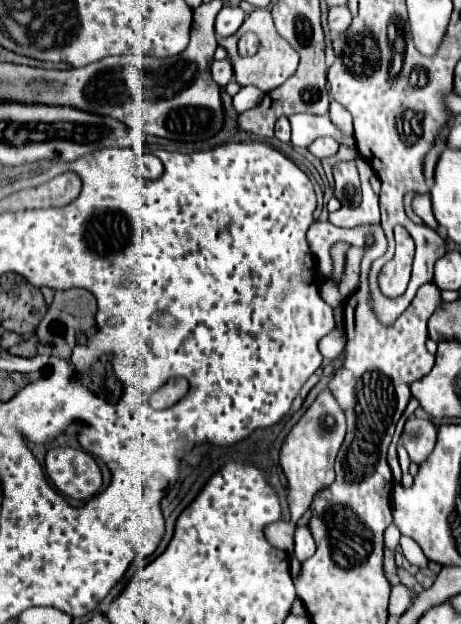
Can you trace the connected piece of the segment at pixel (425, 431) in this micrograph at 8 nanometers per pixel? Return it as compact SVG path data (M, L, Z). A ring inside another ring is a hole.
M409 418L405 422L403 434L401 434L401 444L409 452L409 458L417 464L425 462L425 458L431 454L437 438L437 428L433 426L431 420L421 420L421 418Z

